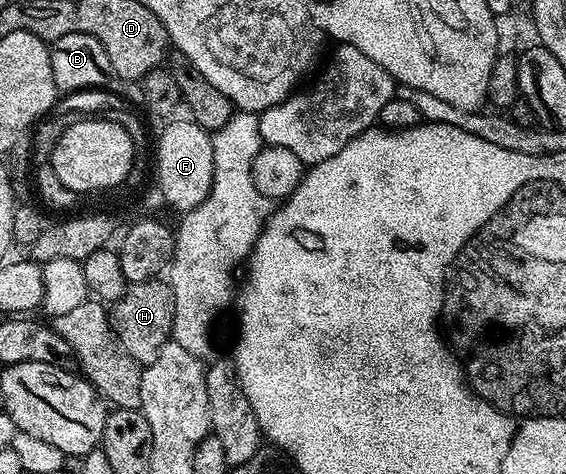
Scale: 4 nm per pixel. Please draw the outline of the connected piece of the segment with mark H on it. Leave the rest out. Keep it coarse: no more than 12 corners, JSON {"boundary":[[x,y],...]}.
{"boundary":[[133,283],[110,307],[118,341],[147,365],[169,342],[174,293]]}

